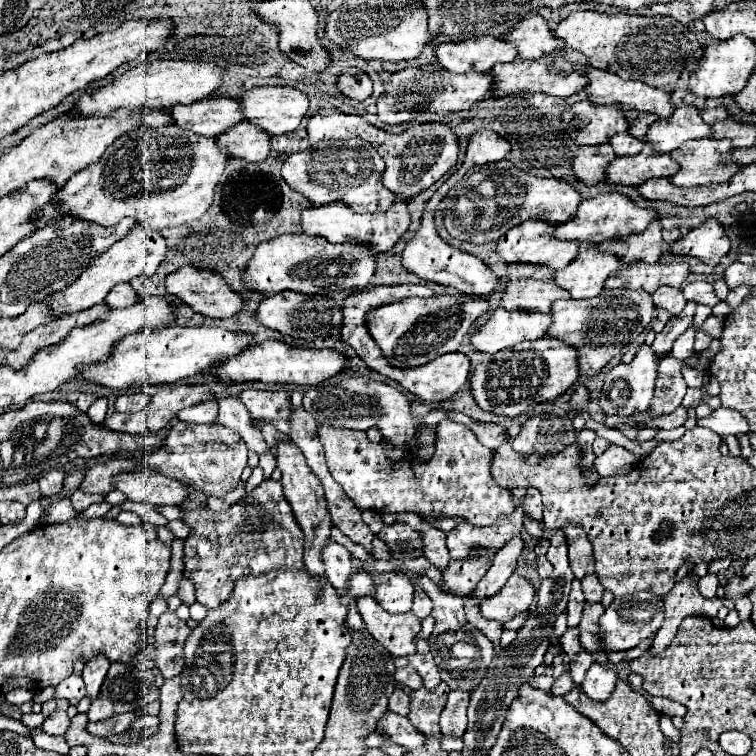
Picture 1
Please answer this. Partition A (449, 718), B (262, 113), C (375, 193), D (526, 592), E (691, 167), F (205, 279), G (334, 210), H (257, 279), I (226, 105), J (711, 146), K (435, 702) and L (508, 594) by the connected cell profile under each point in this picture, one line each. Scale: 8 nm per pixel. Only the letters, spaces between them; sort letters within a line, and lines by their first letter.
A
B
C
D L
E J
F
G
H
I
K

